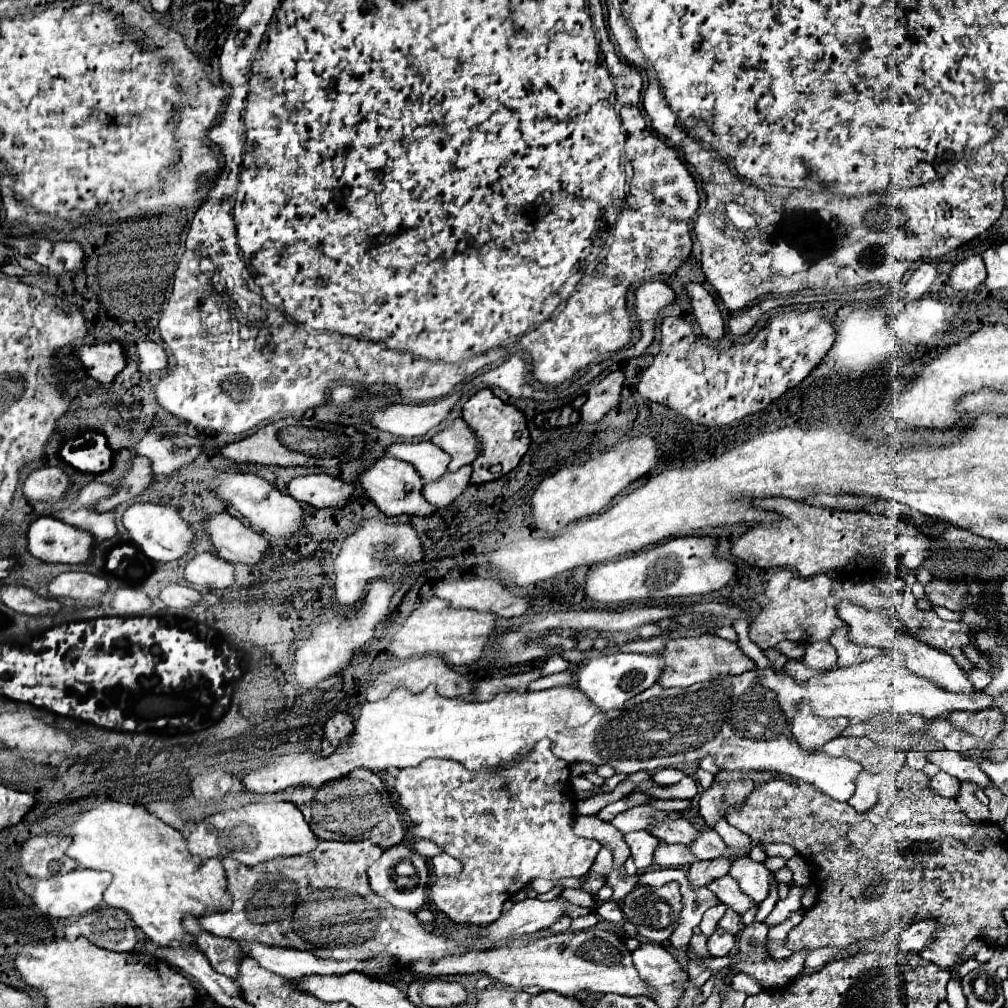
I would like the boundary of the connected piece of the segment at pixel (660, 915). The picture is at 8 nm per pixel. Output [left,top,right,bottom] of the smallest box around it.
[623,881,683,943]

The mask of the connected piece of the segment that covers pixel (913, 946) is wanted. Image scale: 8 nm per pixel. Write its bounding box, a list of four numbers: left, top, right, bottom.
[899,923,939,953]

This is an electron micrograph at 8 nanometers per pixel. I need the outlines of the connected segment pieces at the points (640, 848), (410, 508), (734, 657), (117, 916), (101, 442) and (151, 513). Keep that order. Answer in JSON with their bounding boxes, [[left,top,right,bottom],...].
[[625,831,659,871],[359,457,437,517],[659,635,755,687],[65,907,139,951],[61,431,113,473],[123,503,195,563]]

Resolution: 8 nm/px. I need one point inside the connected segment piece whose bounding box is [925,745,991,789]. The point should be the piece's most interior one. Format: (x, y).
(952, 762)

